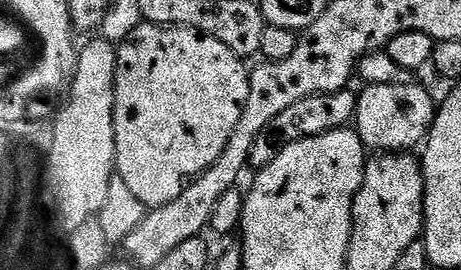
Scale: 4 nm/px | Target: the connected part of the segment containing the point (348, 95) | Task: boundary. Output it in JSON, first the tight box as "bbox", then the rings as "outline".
{"bbox":[249,88,357,171],"outline":[[[346,88],[330,94],[307,96],[307,100],[299,100],[299,104],[291,104],[291,108],[279,112],[279,116],[275,116],[275,120],[269,121],[267,128],[259,132],[259,137],[255,140],[255,148],[251,148],[249,166],[254,171],[259,171],[267,164],[271,164],[271,160],[275,160],[275,156],[279,156],[279,152],[287,148],[287,144],[295,144],[311,136],[348,127],[354,121],[357,112],[357,94],[351,91],[352,89]]]}

